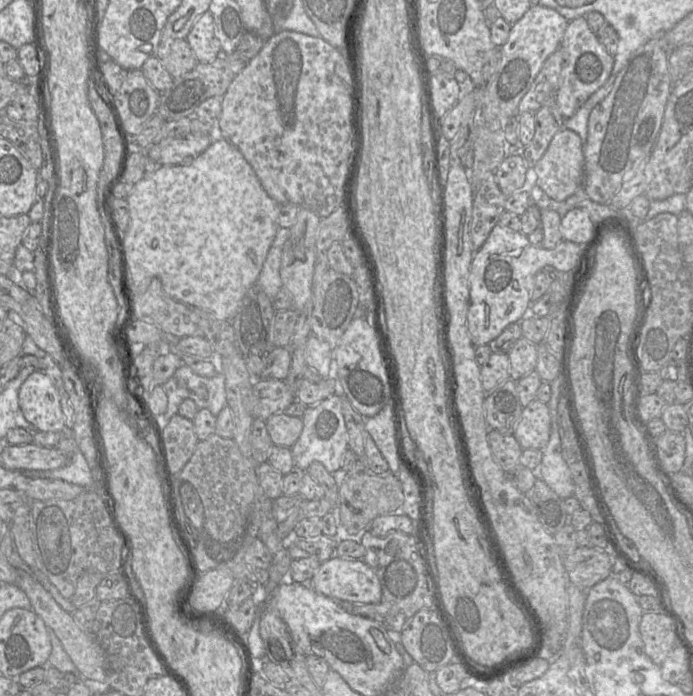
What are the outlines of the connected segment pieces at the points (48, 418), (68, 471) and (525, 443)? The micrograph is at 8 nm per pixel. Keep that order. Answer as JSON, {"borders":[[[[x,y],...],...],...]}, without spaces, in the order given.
{"borders":[[[[36,370],[22,383],[19,406],[24,418],[37,431],[62,432],[66,429],[60,395],[46,373]]],[[[80,450],[70,458],[70,462],[60,468],[49,471],[22,471],[29,478],[59,479],[77,484],[85,489],[93,487],[93,477],[88,463]]],[[[533,400],[522,408],[513,436],[522,449],[543,450],[551,433],[551,419],[547,403]]]]}

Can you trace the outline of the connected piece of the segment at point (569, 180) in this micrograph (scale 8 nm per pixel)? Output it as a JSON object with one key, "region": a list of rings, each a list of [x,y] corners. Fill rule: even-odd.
{"region":[[[567,128],[558,131],[542,158],[532,168],[532,179],[553,201],[564,202],[584,187],[583,144],[577,133]]]}

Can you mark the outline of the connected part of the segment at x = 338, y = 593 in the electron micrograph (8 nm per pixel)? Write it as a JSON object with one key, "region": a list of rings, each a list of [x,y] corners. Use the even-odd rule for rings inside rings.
{"region":[[[333,555],[320,564],[308,584],[338,602],[372,604],[382,598],[379,578],[363,559]]]}

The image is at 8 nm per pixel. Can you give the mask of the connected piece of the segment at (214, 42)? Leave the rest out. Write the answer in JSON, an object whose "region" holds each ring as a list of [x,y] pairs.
{"region":[[[209,11],[203,13],[195,21],[185,40],[200,63],[213,62],[222,55],[214,19]]]}

